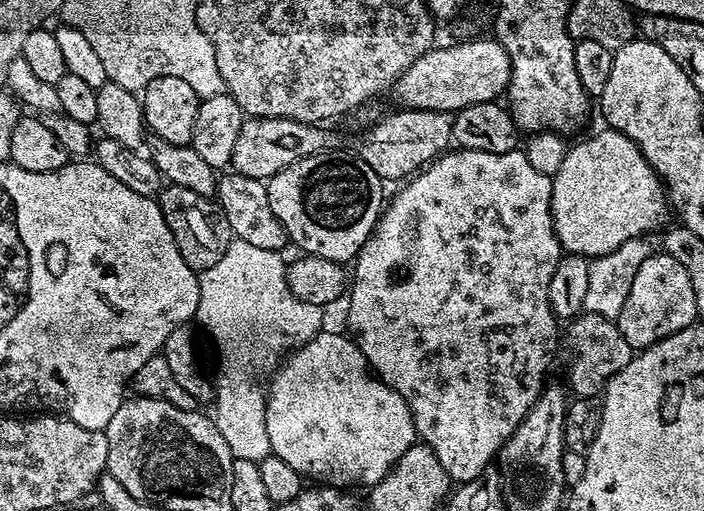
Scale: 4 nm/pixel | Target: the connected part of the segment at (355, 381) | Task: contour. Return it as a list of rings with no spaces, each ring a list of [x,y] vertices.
[[[322,330],[312,340],[307,340],[305,344],[299,345],[291,353],[292,356],[280,369],[276,372],[276,377],[272,380],[272,385],[267,385],[266,399],[264,409],[266,410],[266,434],[270,434],[270,446],[272,447],[272,455],[277,456],[286,462],[286,465],[292,466],[300,475],[312,482],[323,482],[328,486],[345,486],[344,484],[360,484],[365,486],[376,484],[391,470],[396,459],[402,454],[406,454],[406,450],[410,450],[410,446],[417,443],[418,437],[416,427],[412,421],[412,412],[408,409],[408,404],[397,394],[394,389],[377,378],[370,371],[368,360],[362,354],[362,350],[357,346],[355,339],[349,338],[347,335],[339,336],[336,332],[328,332]]]

